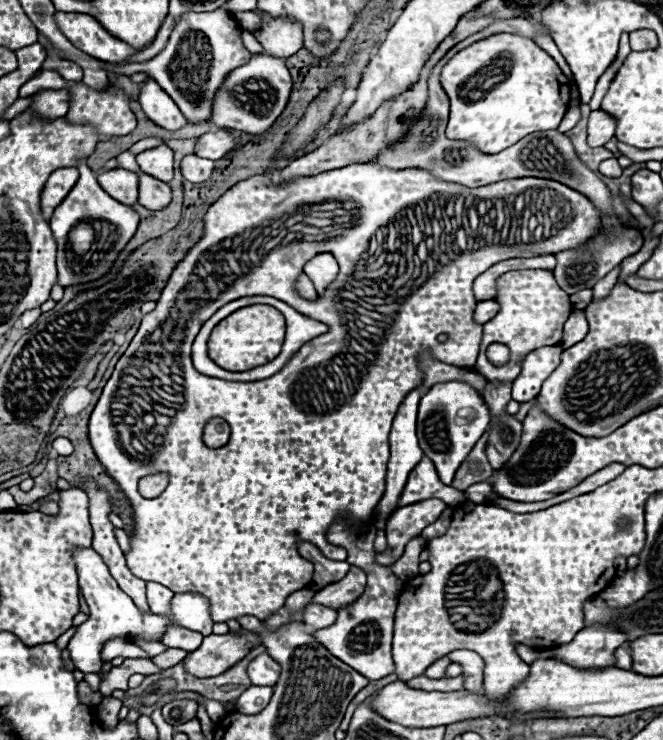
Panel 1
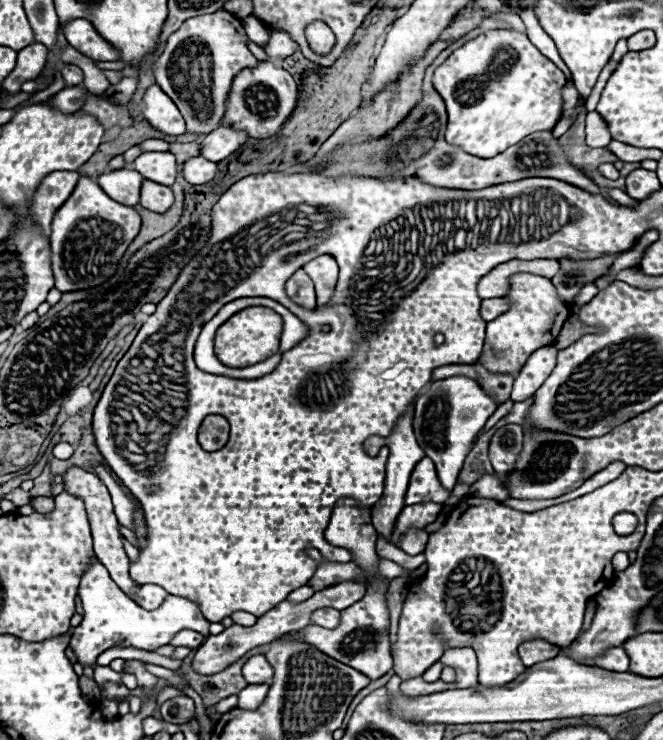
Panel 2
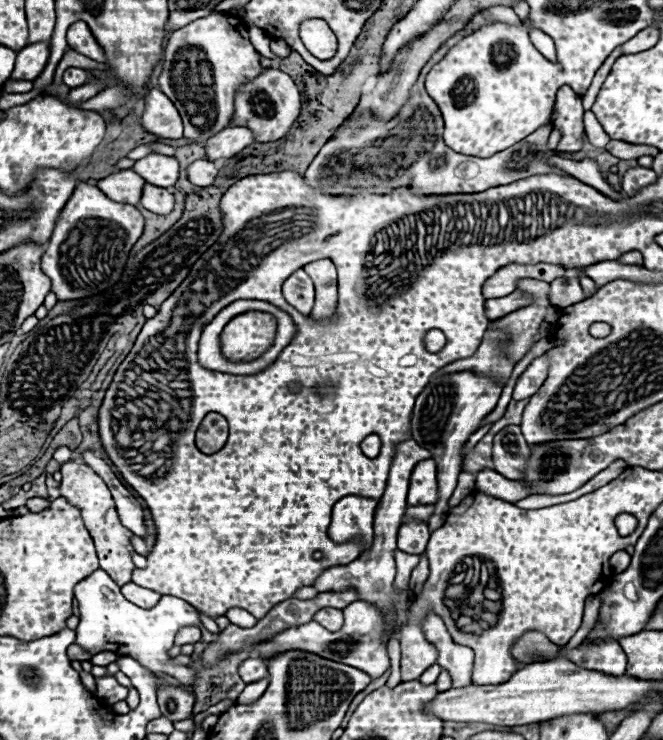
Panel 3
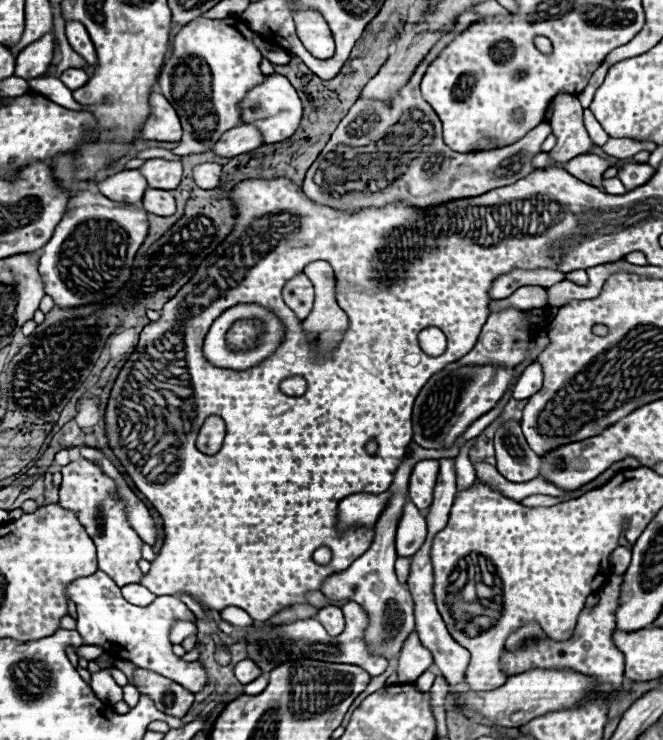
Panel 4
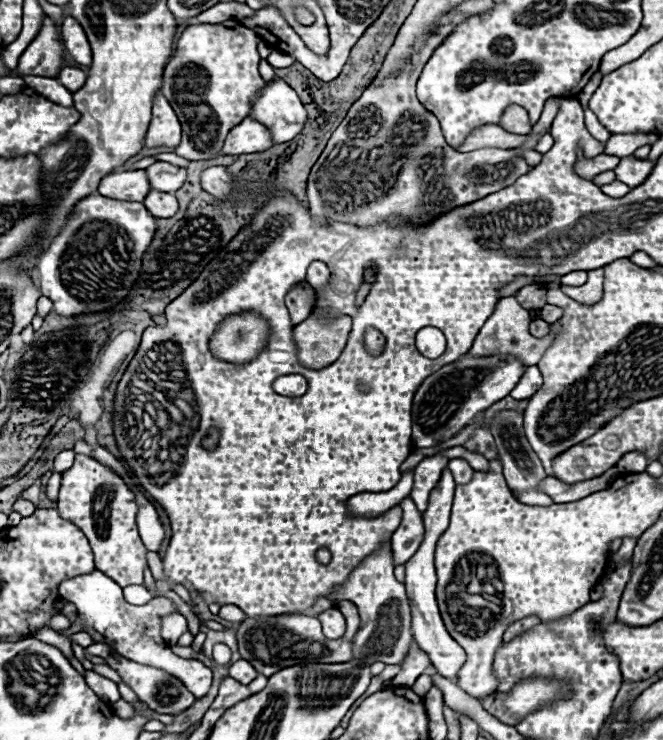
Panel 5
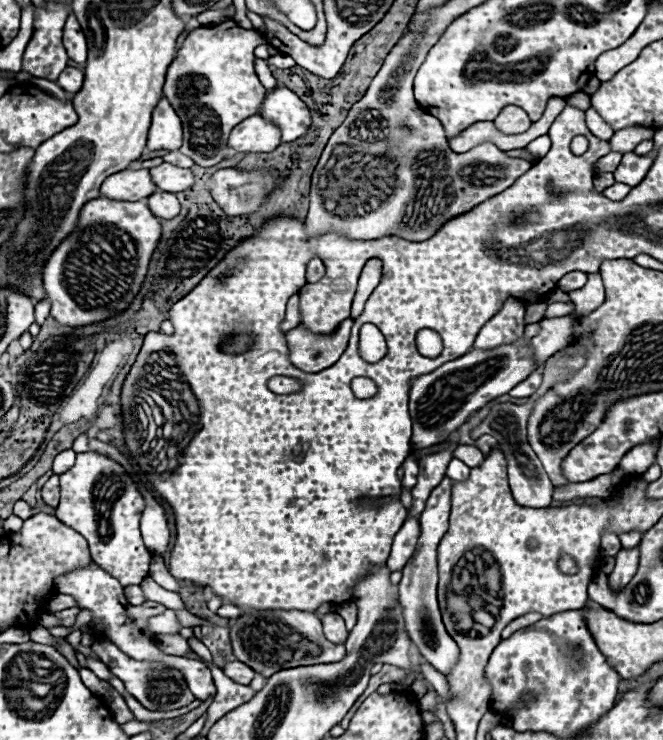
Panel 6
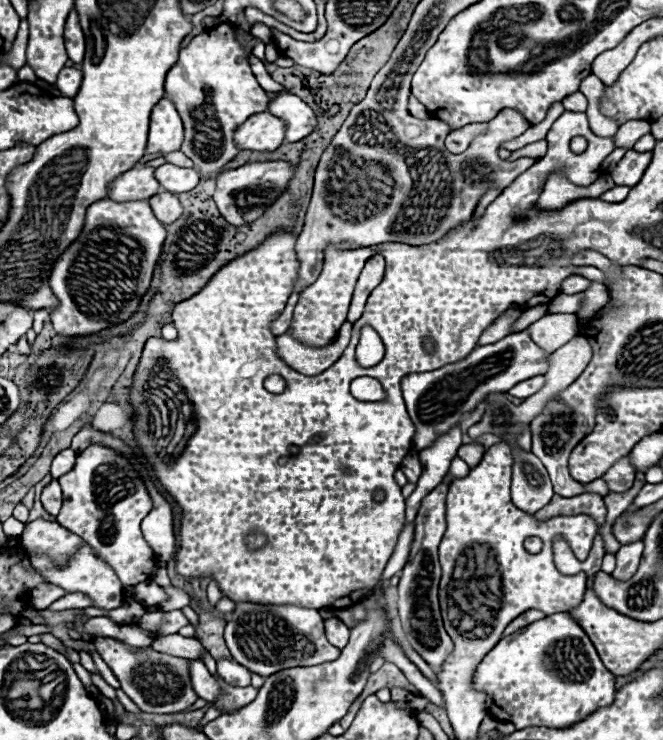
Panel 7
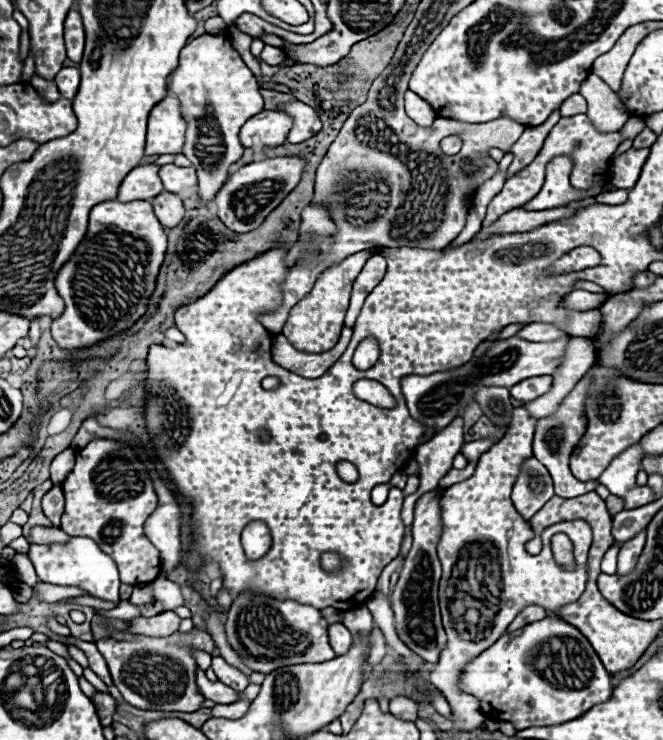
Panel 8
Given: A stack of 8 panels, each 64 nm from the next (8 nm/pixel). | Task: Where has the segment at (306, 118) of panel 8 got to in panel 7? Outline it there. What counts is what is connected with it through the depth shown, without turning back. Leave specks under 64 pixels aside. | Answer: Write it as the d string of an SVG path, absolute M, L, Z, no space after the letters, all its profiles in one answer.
M282 90L268 102L268 112L286 122L286 142L298 142L316 128L316 116L312 108L298 96Z

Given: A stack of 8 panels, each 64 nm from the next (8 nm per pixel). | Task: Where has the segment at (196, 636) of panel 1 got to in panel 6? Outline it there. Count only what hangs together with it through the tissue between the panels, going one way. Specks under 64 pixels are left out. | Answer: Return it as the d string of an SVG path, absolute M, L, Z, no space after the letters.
M166 610L164 614L160 616L154 616L150 618L150 628L156 632L156 634L178 634L180 632L180 620L176 616L174 610Z

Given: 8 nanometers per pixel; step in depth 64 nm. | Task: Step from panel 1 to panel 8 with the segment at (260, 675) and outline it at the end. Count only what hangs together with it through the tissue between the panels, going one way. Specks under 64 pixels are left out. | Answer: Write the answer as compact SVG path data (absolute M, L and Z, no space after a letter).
M220 656L212 658L212 668L214 668L218 680L224 682L226 686L232 686L236 692L242 692L242 690L250 684L250 682L248 682L248 676L244 676L242 670L230 666L230 664L224 662L224 658L220 658Z

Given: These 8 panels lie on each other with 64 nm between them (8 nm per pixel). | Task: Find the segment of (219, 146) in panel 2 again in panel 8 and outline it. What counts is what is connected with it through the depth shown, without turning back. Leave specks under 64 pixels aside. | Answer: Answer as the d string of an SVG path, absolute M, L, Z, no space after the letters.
M264 110L252 116L240 130L240 142L244 148L252 148L256 144L276 148L280 146L292 128L292 118L284 112Z

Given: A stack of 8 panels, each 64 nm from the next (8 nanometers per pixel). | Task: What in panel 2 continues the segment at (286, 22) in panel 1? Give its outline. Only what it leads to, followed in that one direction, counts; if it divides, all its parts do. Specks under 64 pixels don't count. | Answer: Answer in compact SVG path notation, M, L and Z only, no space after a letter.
M272 28L270 30L270 38L268 38L264 50L266 50L268 58L280 58L280 60L284 60L284 58L288 58L288 54L296 52L298 46L296 46L296 42L290 38L290 34L286 30Z

